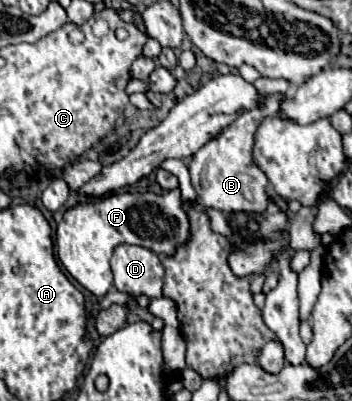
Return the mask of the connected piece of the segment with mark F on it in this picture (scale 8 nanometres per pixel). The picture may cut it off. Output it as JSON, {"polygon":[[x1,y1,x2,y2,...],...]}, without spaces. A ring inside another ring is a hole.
{"polygon":[[169,190,163,194,123,192,109,194,91,202,79,202,77,206,67,208,55,234,57,256,65,270,85,290,101,298,113,284,113,274,109,272,109,258,117,244,153,242,157,254,175,256,177,248,189,242,189,218,183,210,179,190]]}

